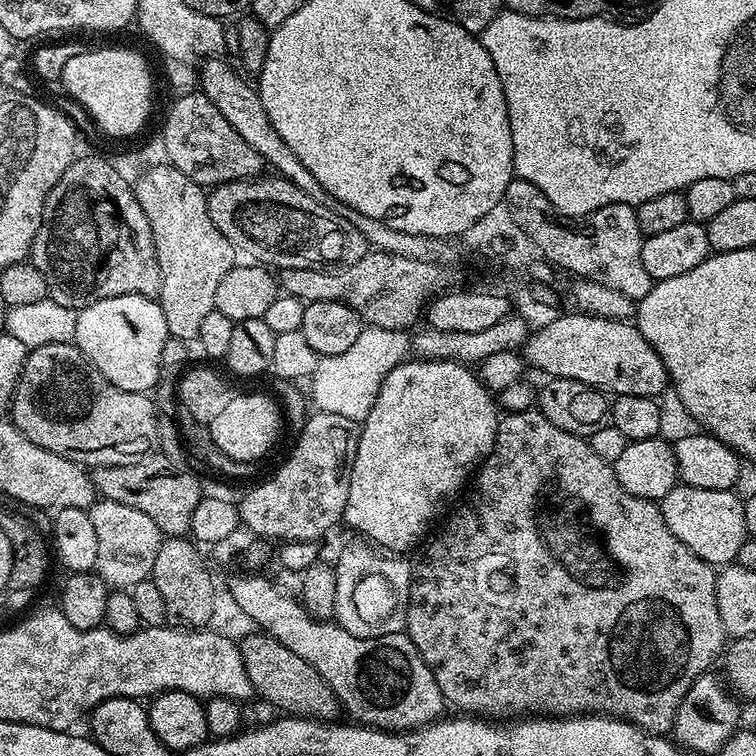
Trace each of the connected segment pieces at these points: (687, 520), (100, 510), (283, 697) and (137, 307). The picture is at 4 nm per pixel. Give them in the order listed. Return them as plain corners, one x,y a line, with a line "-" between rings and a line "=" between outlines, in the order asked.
677,483
676,488
658,503
662,518
666,518
666,526
670,526
670,534
674,534
678,542
690,546
690,550
707,564
727,566
735,561
738,550
742,550
742,542
750,535
744,500
736,495
735,491
702,490
698,486
=
97,499
87,511
98,537
96,575
112,590
130,590
138,582
149,579
162,539
159,526
147,514
142,514
140,508
122,506
122,502
113,500
=
260,630
253,633
253,636
239,641
242,662
246,666
253,693
257,697
261,696
266,703
281,708
279,711
289,716
305,716
307,720
325,722
335,721
339,717
336,715
341,715
342,712
340,700
318,674
318,670
314,670
314,666
310,666
306,658
298,658
298,654
290,650
290,646
282,646
282,642
278,642
273,636
=
119,296
79,309
75,345
114,386
131,392
151,393
162,377
162,346
168,341
166,318
150,296

